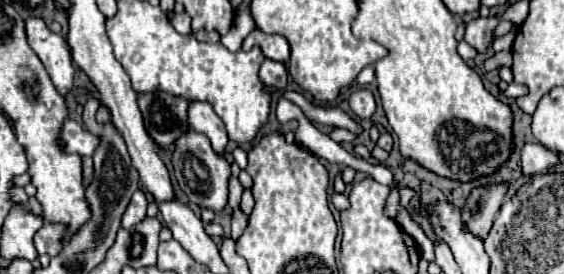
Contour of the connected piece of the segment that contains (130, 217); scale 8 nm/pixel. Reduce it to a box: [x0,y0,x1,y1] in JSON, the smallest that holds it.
[122,190,146,228]

